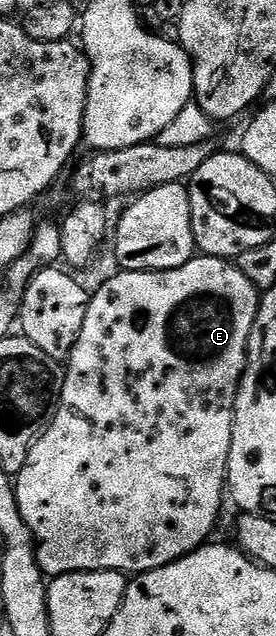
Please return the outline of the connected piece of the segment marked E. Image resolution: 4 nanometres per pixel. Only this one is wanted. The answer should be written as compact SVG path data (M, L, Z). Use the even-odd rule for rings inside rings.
M198 254L198 255L195 255L195 257L194 257L194 259L192 259L192 260L189 260L189 261L188 261L188 263L187 263L187 264L185 264L185 265L184 265L184 266L180 266L180 267L179 267L179 268L173 268L173 269L172 269L172 270L164 270L164 271L163 271L163 272L124 272L124 271L119 271L119 272L118 272L118 273L117 273L117 275L118 275L118 276L114 276L114 277L112 277L112 278L111 278L111 280L106 280L106 281L104 281L104 282L103 282L103 284L102 284L102 285L100 285L100 286L99 286L99 288L98 288L98 289L96 289L96 290L95 290L95 289L93 289L93 292L92 292L92 295L91 295L91 297L90 297L90 305L89 305L89 306L88 306L88 314L84 314L84 326L80 326L80 334L79 334L79 335L78 335L78 337L77 337L77 338L76 338L76 346L75 346L75 347L74 347L74 348L72 348L72 349L70 349L70 351L69 351L69 353L68 353L68 359L70 359L70 361L68 361L68 362L67 362L67 364L66 364L66 372L65 372L65 368L64 368L64 375L63 375L63 376L62 376L62 377L61 377L61 380L60 380L60 395L59 395L59 397L58 397L58 403L57 403L57 405L56 405L56 411L55 411L55 412L54 412L54 413L53 413L53 416L52 416L52 419L51 419L51 422L50 422L50 425L48 425L48 427L47 427L47 428L46 428L46 431L45 431L45 432L43 432L43 433L42 433L42 435L41 435L41 436L39 436L39 437L38 437L38 440L37 440L37 442L35 442L35 444L34 444L34 445L32 445L32 447L30 447L30 453L29 453L29 454L28 454L28 458L27 458L27 459L26 459L26 464L25 464L25 466L23 466L23 468L22 468L22 471L21 471L21 472L19 472L19 473L18 473L18 475L17 475L17 477L16 477L16 491L17 491L17 493L18 493L18 505L19 505L19 506L20 506L20 514L21 514L21 515L22 515L22 517L23 517L23 518L24 518L24 522L25 522L25 523L26 523L26 525L27 525L27 526L28 526L28 530L29 530L29 531L30 531L30 532L33 532L33 534L34 534L34 538L35 538L35 541L36 541L36 555L37 555L37 557L38 557L38 565L40 565L40 566L41 566L41 568L42 568L42 571L43 571L43 573L45 573L45 575L46 575L46 576L47 576L47 577L50 577L50 578L53 578L53 577L55 577L55 576L63 576L63 574L65 574L65 572L120 572L120 573L126 573L126 574L137 574L137 573L139 573L139 572L151 572L151 571L152 571L152 570L156 570L156 569L157 569L157 568L159 568L159 567L160 567L160 566L168 566L168 565L169 565L169 564L170 564L170 563L172 563L172 562L173 562L173 561L174 561L174 560L179 560L179 559L180 559L180 557L181 557L181 556L186 556L186 555L188 555L188 554L189 554L189 553L190 553L190 552L194 552L194 551L196 551L196 550L197 550L197 549L198 549L198 548L200 548L200 547L202 547L202 545L203 545L203 544L205 544L205 543L207 543L207 541L209 541L209 540L210 540L210 539L211 539L211 536L210 536L210 531L212 531L212 530L213 530L213 528L214 528L214 523L216 523L216 522L217 522L217 520L218 520L218 511L220 511L220 510L221 510L221 508L222 508L222 496L223 496L223 500L224 500L224 493L225 493L225 492L226 492L226 491L227 491L227 488L228 488L228 485L227 485L227 482L226 482L226 463L227 463L227 462L228 462L228 454L229 454L229 453L230 453L230 447L231 447L231 446L232 446L232 426L233 426L233 425L234 425L234 403L235 403L235 402L236 402L236 398L237 398L237 397L238 397L238 388L239 388L239 386L240 386L240 385L241 385L241 384L242 384L242 375L243 375L243 374L244 374L244 370L245 370L245 369L246 369L246 347L247 347L247 346L248 346L248 342L249 342L249 341L250 341L250 331L251 331L251 330L252 330L252 326L253 326L253 325L254 325L254 319L255 319L255 318L256 318L256 314L257 314L257 313L258 313L258 301L259 301L259 299L260 299L260 292L259 292L259 289L257 289L257 288L255 288L255 287L254 287L254 283L253 283L253 282L252 282L252 281L250 281L250 280L249 280L249 279L248 279L248 277L246 277L246 275L244 275L244 274L243 274L243 273L242 273L242 271L240 271L240 270L239 270L239 269L238 269L238 265L237 265L237 263L234 263L234 262L231 262L231 261L230 261L230 260L229 260L229 259L226 259L226 258L223 258L223 257L221 257L221 256L204 256L204 255L201 255L201 254Z

